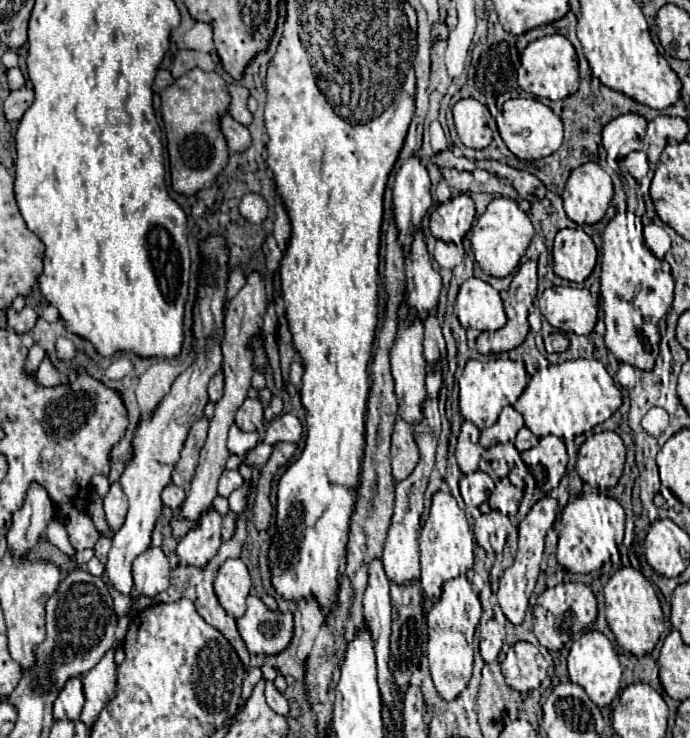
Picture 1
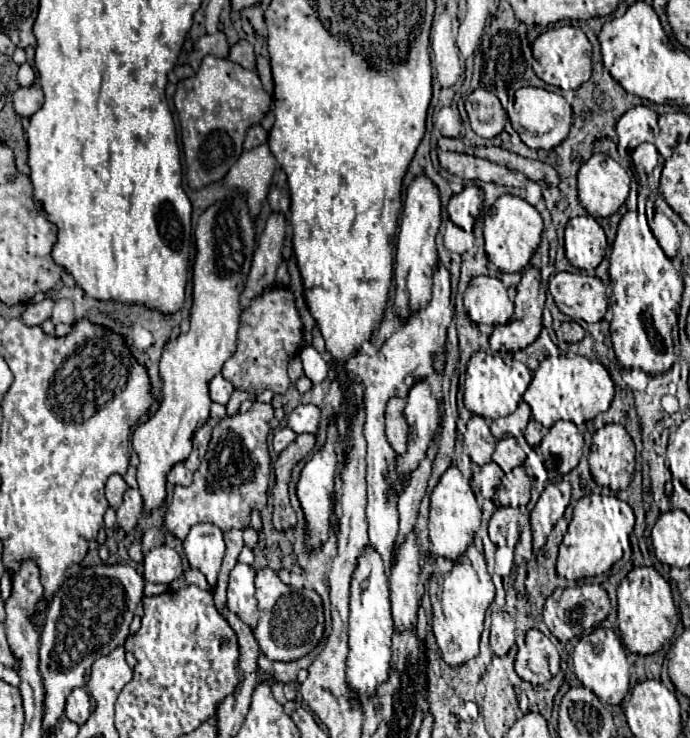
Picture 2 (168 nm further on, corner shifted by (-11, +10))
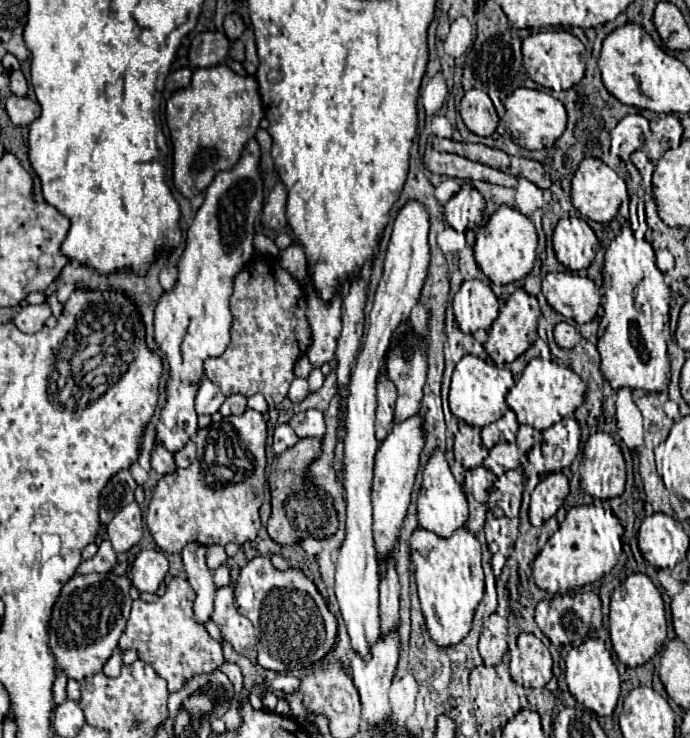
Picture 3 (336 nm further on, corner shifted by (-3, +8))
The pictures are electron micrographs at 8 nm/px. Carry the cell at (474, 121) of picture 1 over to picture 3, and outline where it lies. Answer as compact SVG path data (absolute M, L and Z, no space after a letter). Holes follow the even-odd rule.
M477 88L465 92L459 114L465 126L477 136L491 136L499 122L491 98L483 90L477 90Z

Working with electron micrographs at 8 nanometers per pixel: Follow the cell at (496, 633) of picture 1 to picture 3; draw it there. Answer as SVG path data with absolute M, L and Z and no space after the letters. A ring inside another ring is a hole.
M495 612L483 624L479 638L479 654L485 666L497 666L505 652L507 652L507 618Z

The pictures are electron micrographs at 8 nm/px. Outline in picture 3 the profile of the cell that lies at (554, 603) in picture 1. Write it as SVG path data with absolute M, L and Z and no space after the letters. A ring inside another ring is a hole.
M583 592L583 594L575 594L575 596L557 594L553 598L545 598L537 604L535 622L541 628L541 632L551 640L551 644L555 644L555 646L579 644L589 636L589 632L601 628L601 624L603 624L601 600L595 592Z

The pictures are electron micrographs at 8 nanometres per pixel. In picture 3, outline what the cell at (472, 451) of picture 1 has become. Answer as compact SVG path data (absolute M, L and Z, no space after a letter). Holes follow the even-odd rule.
M461 422L459 432L455 434L455 460L461 462L467 470L473 470L483 464L487 454L489 452L481 442L479 428Z

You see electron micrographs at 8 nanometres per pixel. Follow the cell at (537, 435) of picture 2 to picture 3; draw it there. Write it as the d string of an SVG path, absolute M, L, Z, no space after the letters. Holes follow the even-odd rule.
M520 425L516 441L519 448L529 451L535 444L535 429L528 425Z

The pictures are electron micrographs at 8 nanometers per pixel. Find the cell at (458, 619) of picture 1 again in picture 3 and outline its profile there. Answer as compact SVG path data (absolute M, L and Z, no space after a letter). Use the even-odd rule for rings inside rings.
M417 528L411 534L411 564L415 570L415 582L419 588L421 608L427 620L431 638L439 646L451 646L461 642L469 630L477 604L483 598L483 568L481 546L467 528L459 528L451 538L439 538L429 530Z

